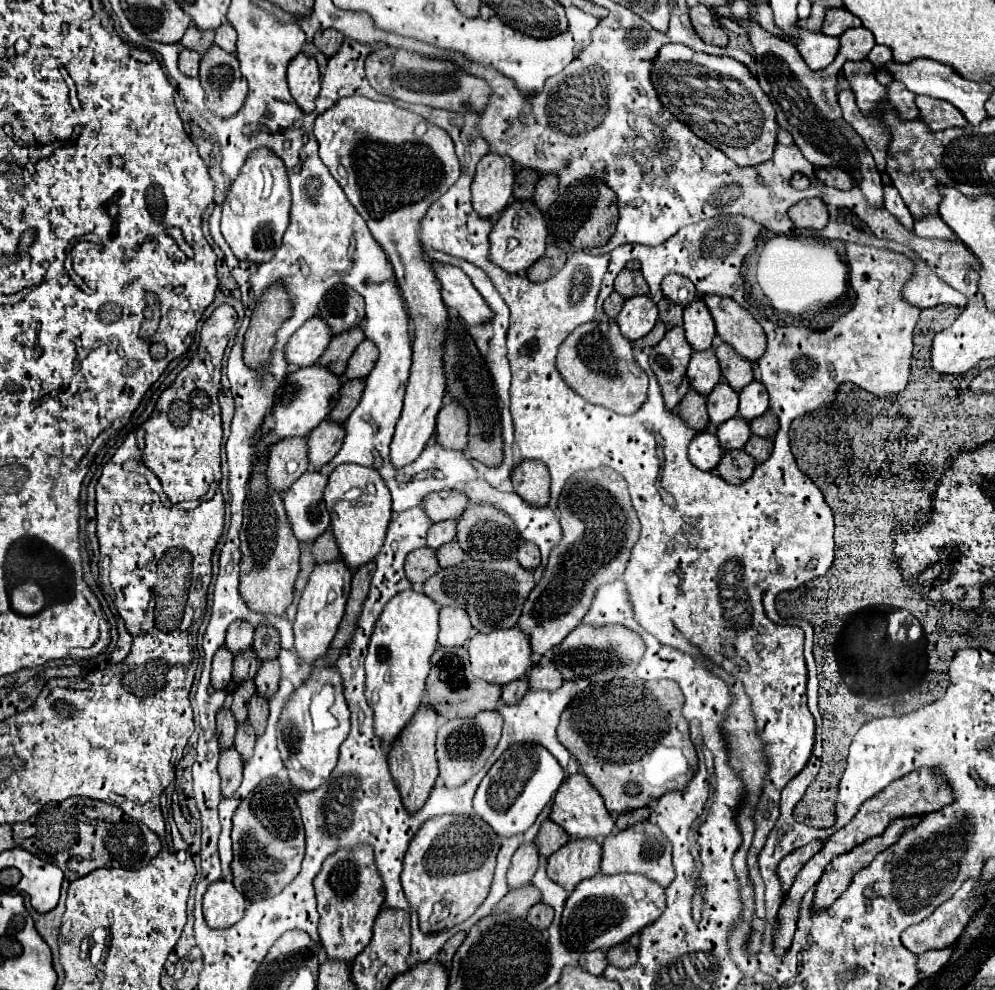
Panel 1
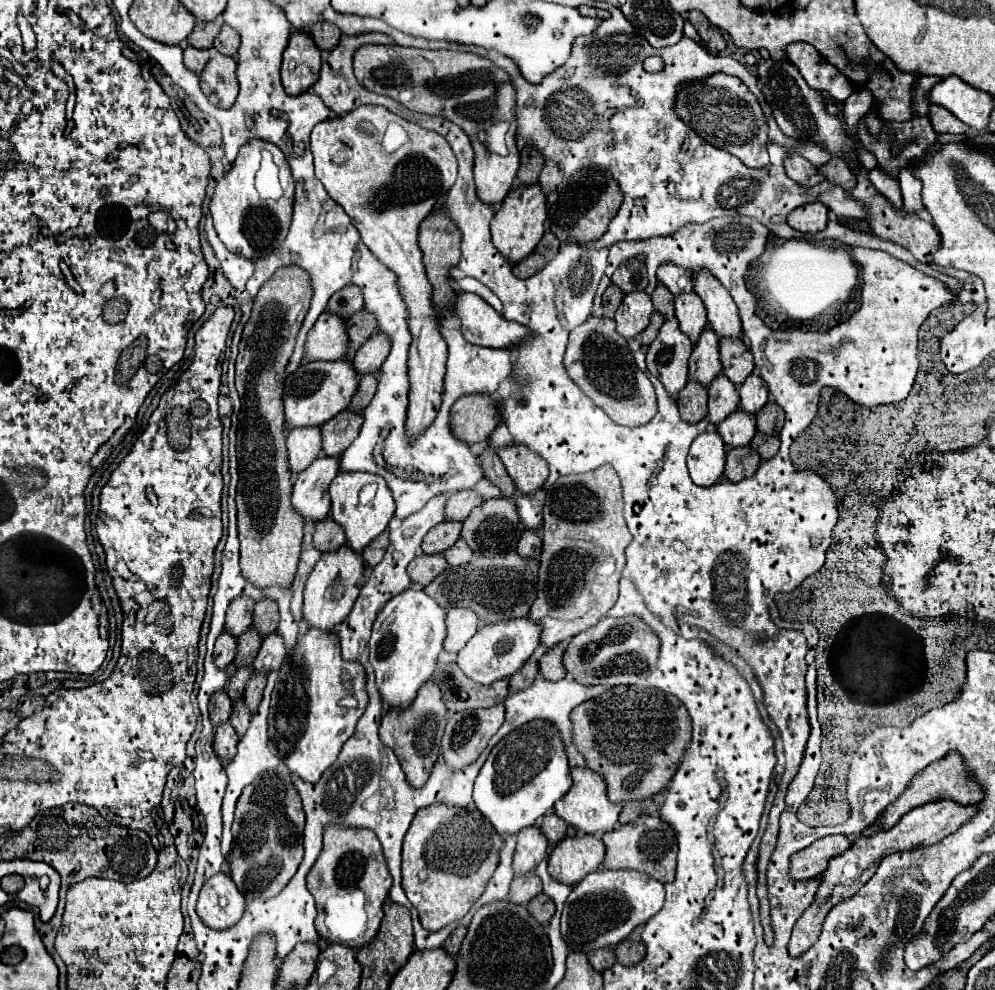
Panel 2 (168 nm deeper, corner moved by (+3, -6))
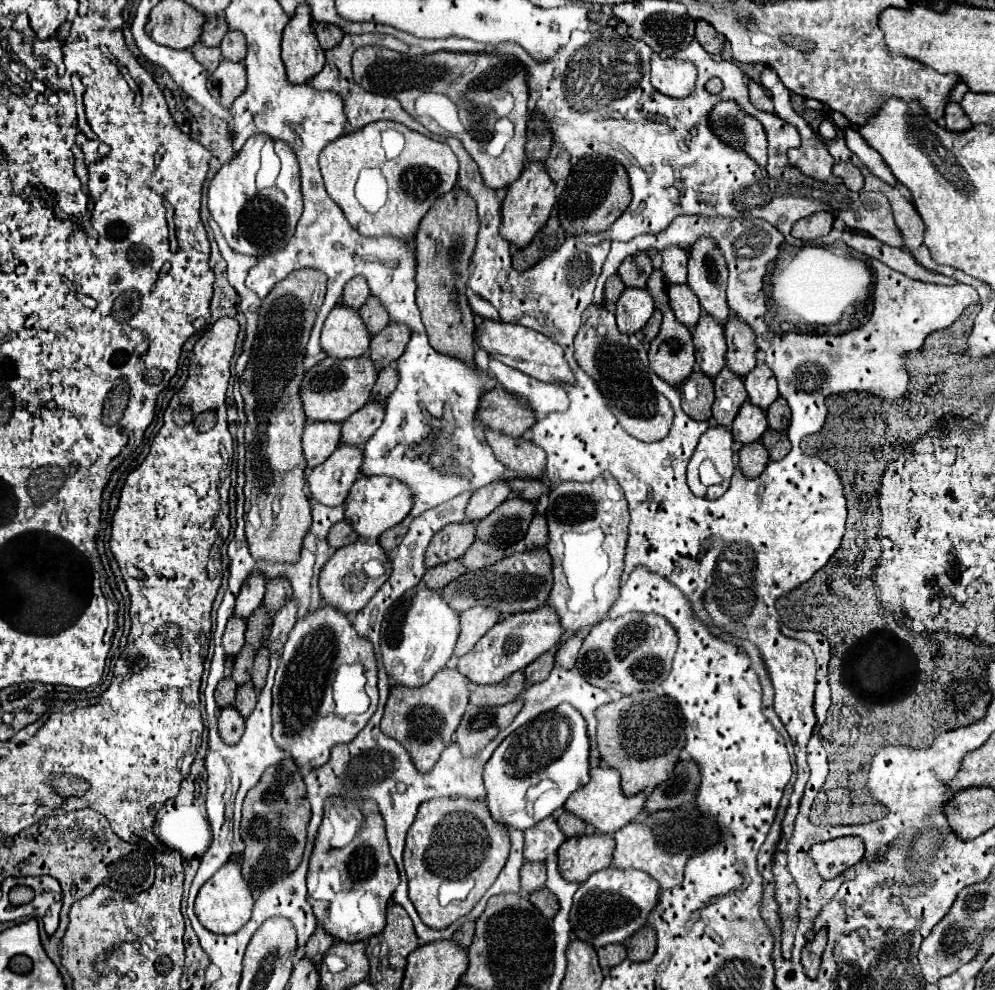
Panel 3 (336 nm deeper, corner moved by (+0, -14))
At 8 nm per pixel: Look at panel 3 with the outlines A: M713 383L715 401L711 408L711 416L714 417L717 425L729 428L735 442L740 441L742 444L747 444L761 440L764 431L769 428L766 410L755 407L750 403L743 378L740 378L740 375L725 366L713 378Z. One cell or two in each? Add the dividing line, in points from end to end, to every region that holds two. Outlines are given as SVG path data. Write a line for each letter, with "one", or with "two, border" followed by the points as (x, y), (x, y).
A: two, border (748, 400), (739, 407), (730, 428)

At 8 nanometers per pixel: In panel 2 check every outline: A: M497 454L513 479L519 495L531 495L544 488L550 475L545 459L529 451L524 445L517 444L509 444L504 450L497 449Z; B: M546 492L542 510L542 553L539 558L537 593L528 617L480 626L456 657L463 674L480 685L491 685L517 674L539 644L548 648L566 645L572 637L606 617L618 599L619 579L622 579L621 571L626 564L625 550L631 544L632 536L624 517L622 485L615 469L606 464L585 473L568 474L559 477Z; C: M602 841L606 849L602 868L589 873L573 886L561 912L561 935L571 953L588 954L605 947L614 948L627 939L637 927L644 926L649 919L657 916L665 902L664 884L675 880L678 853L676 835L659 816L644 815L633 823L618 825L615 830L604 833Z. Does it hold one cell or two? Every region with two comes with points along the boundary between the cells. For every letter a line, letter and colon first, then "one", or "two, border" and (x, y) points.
A: one
B: two, border (527, 617), (540, 627), (540, 643)
C: two, border (602, 868), (613, 870), (631, 869), (645, 872), (663, 884)

